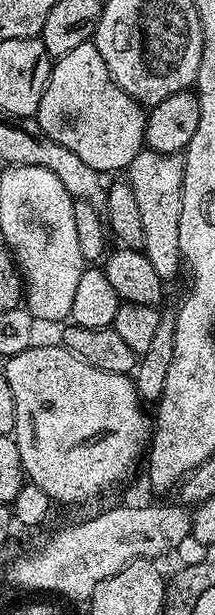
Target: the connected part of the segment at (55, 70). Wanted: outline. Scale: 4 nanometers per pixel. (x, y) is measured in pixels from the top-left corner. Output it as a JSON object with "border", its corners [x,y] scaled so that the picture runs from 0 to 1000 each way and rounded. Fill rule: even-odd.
{"border":[[[405,68],[353,75],[353,81],[316,81],[316,88],[274,91],[247,99],[214,145],[186,159],[167,193],[223,224],[279,231],[279,237],[316,237],[316,244],[349,247],[386,263],[409,263],[428,276],[507,283],[549,278],[563,281],[600,273],[614,257],[633,257],[633,250],[665,246],[679,231],[684,187],[684,177],[614,161],[512,125],[512,117],[493,112],[484,94],[465,94],[465,81],[451,75]]]}

